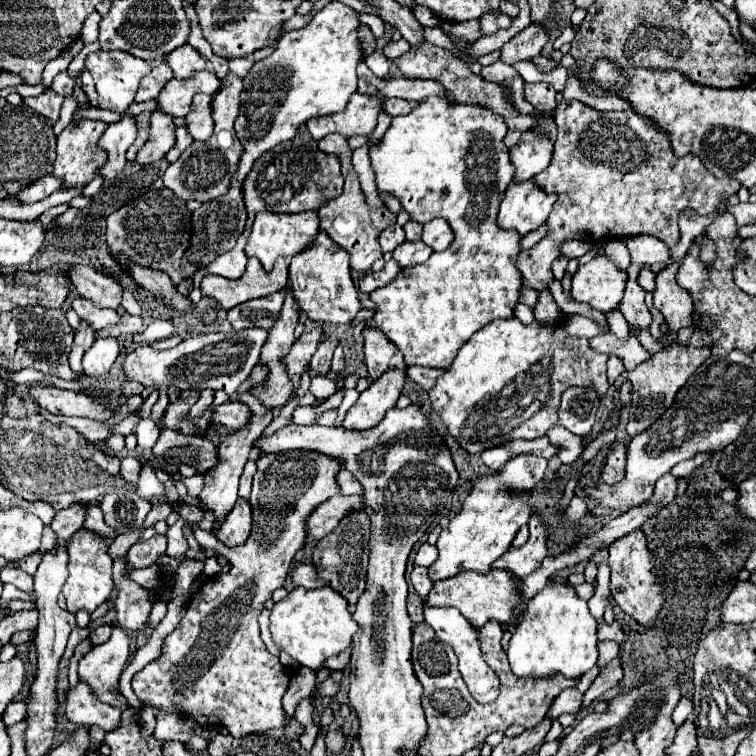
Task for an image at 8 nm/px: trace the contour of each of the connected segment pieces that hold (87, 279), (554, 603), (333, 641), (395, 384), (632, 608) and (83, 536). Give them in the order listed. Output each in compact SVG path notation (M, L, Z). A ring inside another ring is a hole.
M73 264L69 268L69 276L71 276L71 284L77 288L77 292L81 296L89 298L95 306L119 308L123 286L117 280L113 280L111 276L105 276L85 264Z
M551 582L529 600L527 612L511 636L507 656L515 676L549 676L553 672L561 672L567 678L581 676L597 664L597 620L591 616L587 602L575 594L571 584Z
M297 586L281 602L277 602L271 612L271 634L279 650L287 652L301 666L311 670L319 670L327 658L343 652L351 644L355 632L357 622L351 618L349 604L329 586L315 590Z
M387 370L377 382L371 384L369 390L361 392L359 400L349 408L343 428L347 430L367 430L377 426L385 412L395 406L401 390L405 386L407 372L405 370Z
M635 530L619 540L615 540L609 548L609 566L611 566L611 598L615 604L629 614L635 622L645 628L653 628L657 624L657 614L665 604L665 588L655 570L655 562L645 544L645 534Z
M79 530L71 542L69 542L69 578L63 586L63 596L67 600L67 610L77 612L77 610L87 610L93 612L99 604L103 604L113 588L113 578L111 578L111 566L113 560L107 554L109 546L107 542L97 536L91 530Z

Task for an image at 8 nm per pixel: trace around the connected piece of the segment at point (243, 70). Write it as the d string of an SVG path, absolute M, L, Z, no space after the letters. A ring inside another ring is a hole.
M233 58L233 60L229 60L229 72L237 74L239 78L243 78L249 72L249 66L253 66L251 58Z

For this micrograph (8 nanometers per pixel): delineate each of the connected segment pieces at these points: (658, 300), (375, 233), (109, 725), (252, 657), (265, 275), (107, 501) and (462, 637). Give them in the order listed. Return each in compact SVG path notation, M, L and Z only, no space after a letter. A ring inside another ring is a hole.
M683 260L673 262L655 276L657 288L653 290L653 304L665 316L665 324L669 326L669 330L681 330L691 326L693 300L689 298L689 292L685 288L677 286L675 280L681 262Z
M329 134L327 138L323 138L319 142L319 148L327 154L337 154L339 162L341 162L341 174L345 178L345 190L343 190L343 196L335 198L335 200L329 200L321 206L321 210L317 212L319 218L321 218L321 228L343 248L349 252L351 256L351 268L357 270L357 272L369 272L371 270L371 264L375 260L379 260L383 256L381 248L379 248L379 234L393 226L397 222L397 214L393 214L389 208L371 208L367 202L365 202L365 194L361 192L361 186L359 186L359 178L355 176L355 170L351 166L351 154L353 150L349 148L347 144L347 138L341 136L341 134Z
M81 682L75 688L67 690L67 708L65 718L75 726L93 726L97 724L105 732L111 732L119 726L121 710L97 700L89 690L87 682Z
M291 450L281 454L267 454L257 460L257 472L253 476L253 492L251 492L251 508L253 508L253 530L249 540L243 546L225 548L217 540L213 532L199 528L191 523L197 542L206 549L215 550L233 564L227 574L217 574L205 578L197 590L191 594L187 602L187 612L179 626L165 638L163 654L149 662L143 670L133 676L133 692L137 698L145 702L141 708L139 728L141 736L149 738L155 730L155 712L175 712L187 714L199 722L203 728L219 728L225 726L233 738L243 738L249 732L271 730L285 726L285 712L281 706L281 698L289 688L287 676L291 680L291 670L285 668L277 656L269 654L263 640L259 638L259 614L271 594L283 586L291 560L295 552L303 546L307 536L305 518L325 500L339 492L337 486L337 470L343 470L343 462L337 458L327 458L327 454L311 452L311 450Z
M249 258L243 278L227 280L221 276L207 274L201 280L201 292L217 300L223 310L229 310L231 306L237 306L245 300L283 290L289 278L287 268L289 268L289 262L285 258L279 258L273 270L265 272L261 262L257 262L257 258Z
M115 490L105 494L99 506L103 510L105 524L109 524L117 534L137 530L151 510L149 500L143 500L129 490Z
M425 608L425 622L435 630L437 638L447 642L455 650L455 654L459 658L459 672L461 672L471 696L477 702L493 702L499 694L499 678L483 660L483 652L479 646L479 632L473 630L469 626L469 622L465 618L461 618L461 614L453 608Z

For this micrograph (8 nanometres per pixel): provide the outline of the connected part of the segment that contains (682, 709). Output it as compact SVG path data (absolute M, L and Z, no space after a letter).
M683 698L683 700L677 704L675 712L673 712L673 724L675 724L675 726L681 726L685 720L691 718L691 712L693 712L693 704L691 704L691 700Z

